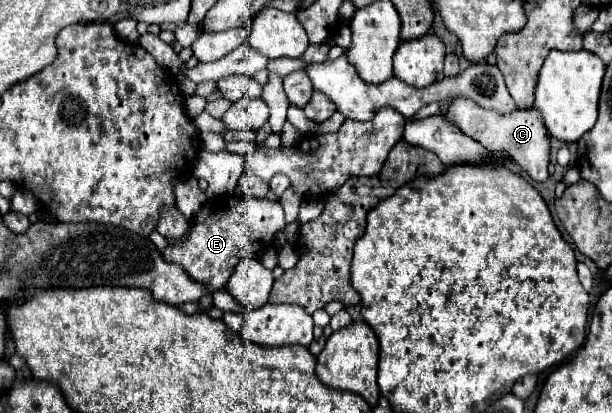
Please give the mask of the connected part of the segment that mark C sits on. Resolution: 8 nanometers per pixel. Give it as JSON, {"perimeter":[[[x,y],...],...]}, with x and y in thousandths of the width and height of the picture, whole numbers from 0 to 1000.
{"perimeter":[[[743,237],[727,257],[721,276],[730,286],[730,295],[757,315],[757,324],[779,339],[792,358],[822,368],[874,441],[891,441],[897,431],[897,329],[894,329],[894,310],[887,305],[887,286],[881,286],[881,271],[874,262],[842,266],[835,276],[815,276],[815,271],[789,266],[766,237]]]}

